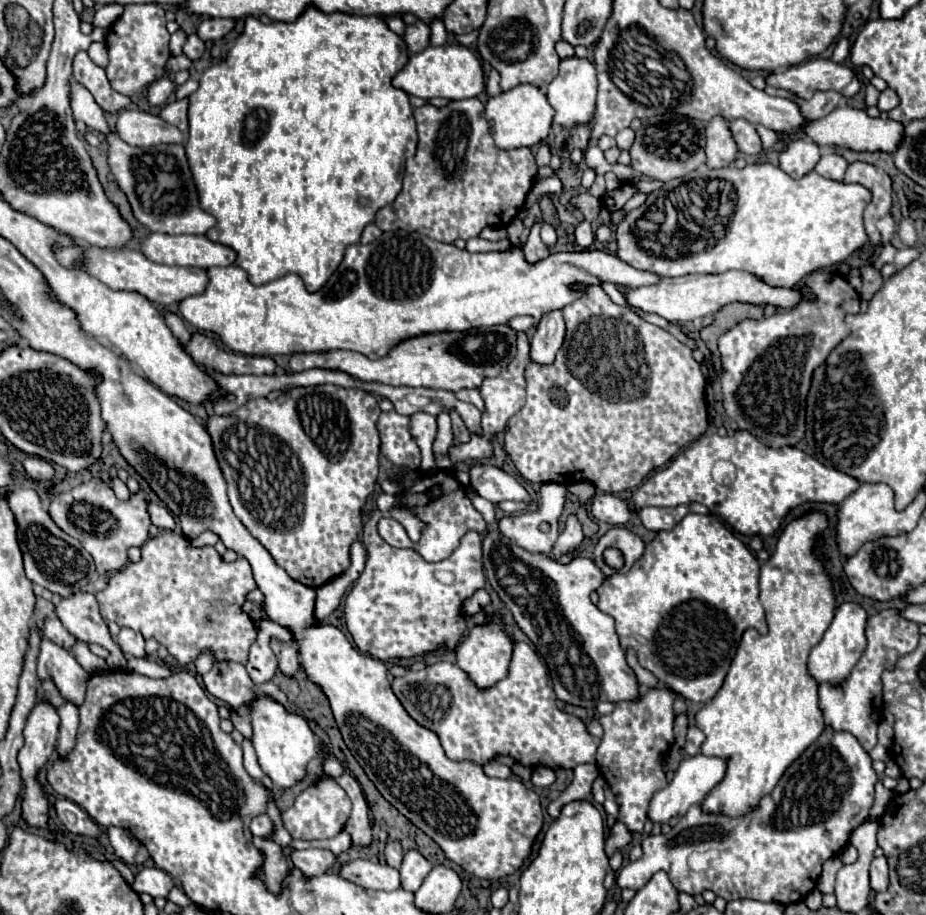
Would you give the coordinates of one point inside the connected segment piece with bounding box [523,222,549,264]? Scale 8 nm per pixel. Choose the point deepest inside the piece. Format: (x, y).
(534, 250)

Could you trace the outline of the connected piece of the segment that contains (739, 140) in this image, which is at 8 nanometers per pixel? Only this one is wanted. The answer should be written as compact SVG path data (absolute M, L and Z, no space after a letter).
M741 118L731 120L729 130L731 130L733 140L741 154L761 154L761 140L759 140L755 126L751 122L741 120Z

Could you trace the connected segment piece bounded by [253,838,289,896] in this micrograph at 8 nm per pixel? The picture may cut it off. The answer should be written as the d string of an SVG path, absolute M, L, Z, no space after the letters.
M253 838L253 844L265 852L265 888L279 896L281 890L283 890L283 880L287 876L287 862L281 854L281 846L277 846L275 842L269 842L269 840L263 840L263 838Z

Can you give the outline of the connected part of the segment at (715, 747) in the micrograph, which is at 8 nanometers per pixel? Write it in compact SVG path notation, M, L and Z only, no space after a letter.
M811 512L799 520L793 520L783 530L775 554L765 562L759 574L759 600L765 610L769 632L759 634L754 629L747 629L737 654L731 662L731 668L725 676L721 690L715 694L711 702L707 702L697 714L695 724L703 730L705 742L701 744L701 752L705 756L719 756L727 762L725 778L705 796L701 802L701 810L705 814L725 814L731 818L739 818L757 810L763 796L771 794L785 770L819 738L825 730L823 714L819 714L817 704L817 682L807 674L807 656L813 646L817 646L831 624L835 598L833 598L833 582L823 570L821 560L813 554L813 546L817 544L817 534L827 526L827 518L821 512Z

